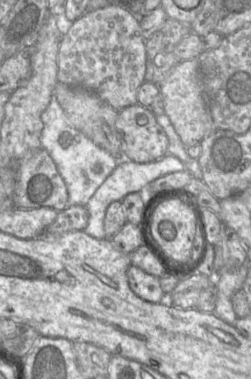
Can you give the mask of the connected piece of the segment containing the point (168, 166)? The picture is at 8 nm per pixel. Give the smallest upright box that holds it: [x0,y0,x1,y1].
[84,154,186,239]

